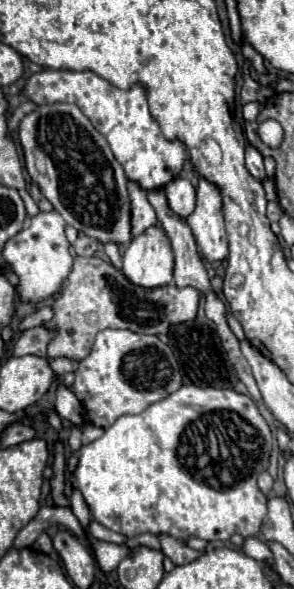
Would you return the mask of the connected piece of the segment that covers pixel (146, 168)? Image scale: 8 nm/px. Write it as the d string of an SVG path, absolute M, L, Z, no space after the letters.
M44 69L34 73L24 93L36 105L46 103L74 103L90 119L90 123L106 137L116 161L124 167L130 181L136 181L142 189L160 189L176 179L186 161L186 147L180 141L168 141L162 137L158 123L152 119L144 89L134 85L128 91L114 87L100 79L92 71L52 71Z

